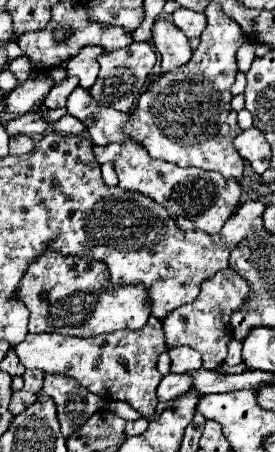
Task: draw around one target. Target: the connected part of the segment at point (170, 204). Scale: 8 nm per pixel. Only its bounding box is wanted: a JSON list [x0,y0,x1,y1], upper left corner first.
[94,141,242,235]

